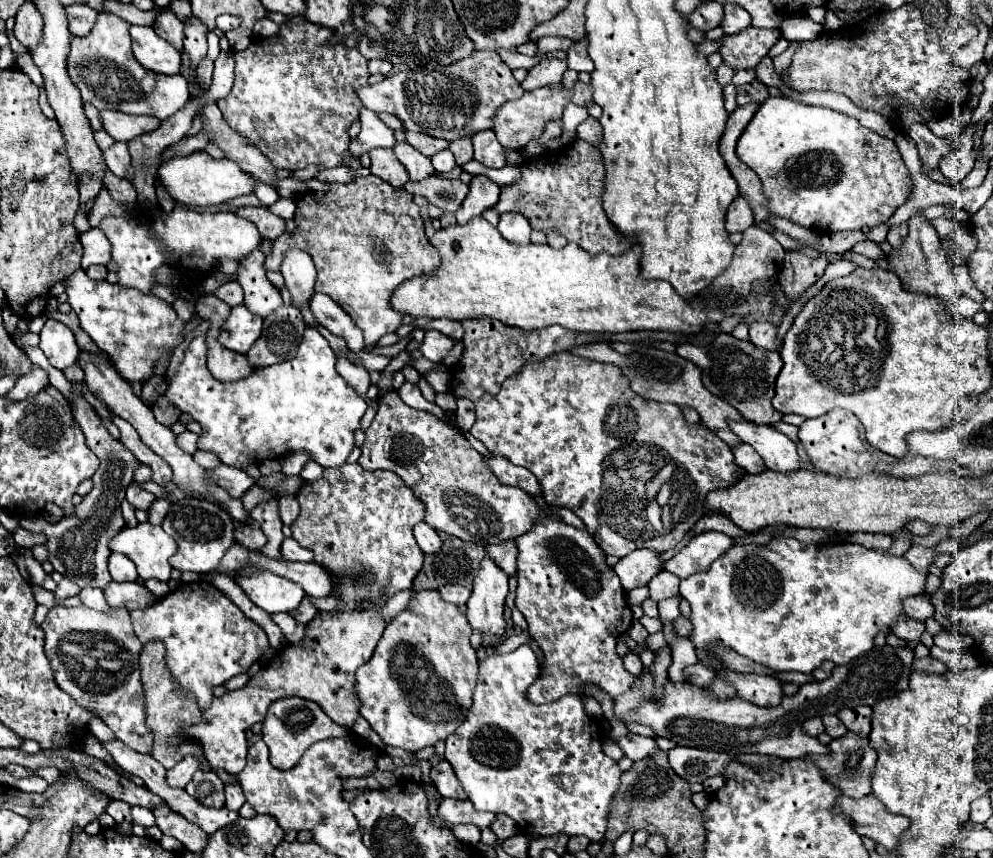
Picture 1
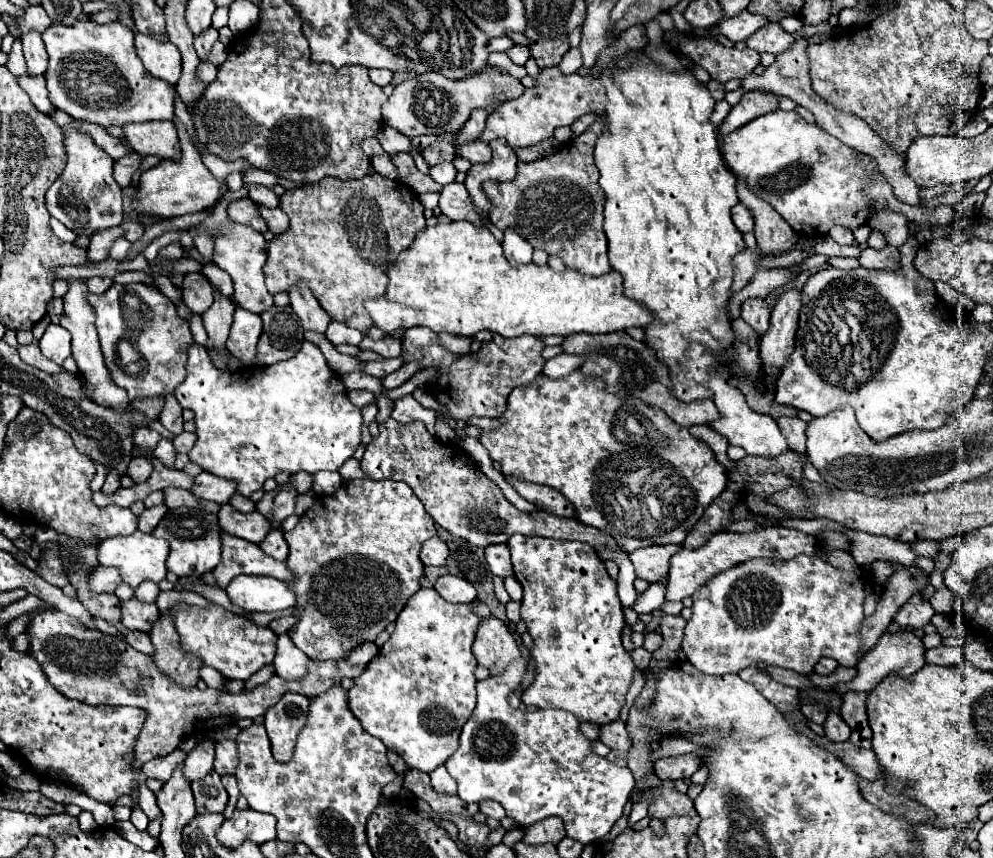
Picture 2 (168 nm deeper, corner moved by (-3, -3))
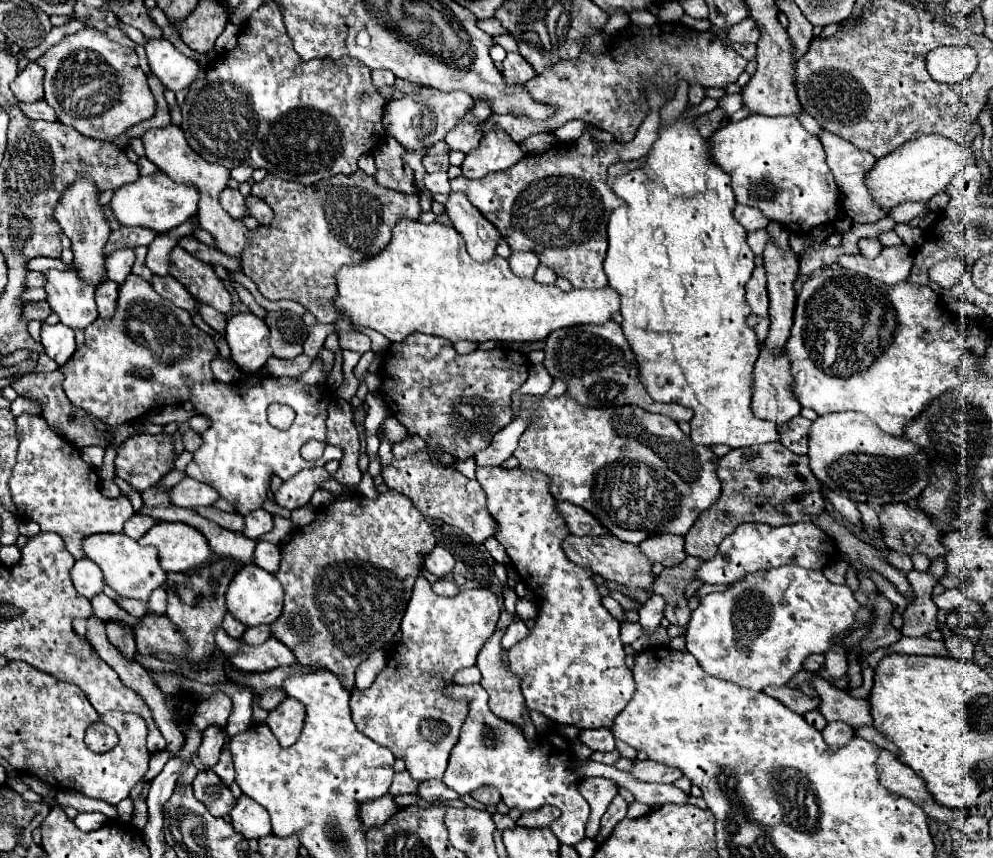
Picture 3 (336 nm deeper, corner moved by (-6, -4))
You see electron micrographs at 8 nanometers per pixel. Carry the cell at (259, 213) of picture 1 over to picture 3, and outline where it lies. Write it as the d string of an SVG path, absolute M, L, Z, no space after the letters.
M226 187L226 189L220 193L220 205L222 205L222 209L224 209L230 217L234 217L234 219L246 217L246 203L244 203L244 197L240 195L238 189Z

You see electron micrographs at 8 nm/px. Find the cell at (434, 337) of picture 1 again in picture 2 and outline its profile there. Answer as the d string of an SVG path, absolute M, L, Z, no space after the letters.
M441 332L437 334L439 336L439 342L445 350L449 350L451 354L455 356L463 356L469 352L469 346L471 346L471 338L467 336L457 336L457 334L447 334L447 332Z

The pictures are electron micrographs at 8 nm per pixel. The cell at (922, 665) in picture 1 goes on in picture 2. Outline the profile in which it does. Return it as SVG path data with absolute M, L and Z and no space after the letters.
M937 646L925 652L925 660L927 664L935 664L935 666L957 666L965 660L965 650L957 648L957 646Z

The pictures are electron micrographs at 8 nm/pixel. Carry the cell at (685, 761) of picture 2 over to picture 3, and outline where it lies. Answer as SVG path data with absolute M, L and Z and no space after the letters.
M634 761L632 769L628 771L634 779L646 781L646 783L674 783L678 777L682 777L680 771L668 765L660 765L656 761Z

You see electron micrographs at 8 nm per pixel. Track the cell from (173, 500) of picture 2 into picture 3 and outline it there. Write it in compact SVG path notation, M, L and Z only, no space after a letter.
M196 507L194 511L198 511L202 517L218 523L220 527L224 529L230 529L234 533L242 533L244 531L244 517L238 515L238 513L222 513L222 511L216 511L214 507Z

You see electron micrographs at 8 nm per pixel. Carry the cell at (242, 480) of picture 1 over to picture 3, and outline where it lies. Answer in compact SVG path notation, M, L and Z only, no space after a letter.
M184 477L178 485L174 485L170 489L170 503L176 507L186 507L186 509L194 509L194 507L206 507L212 505L218 499L216 491L212 491L212 487L194 481L190 477Z

